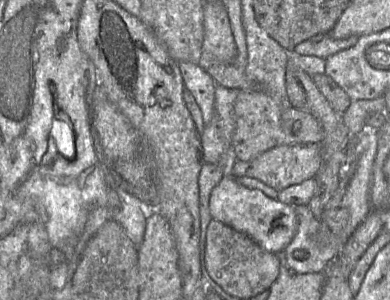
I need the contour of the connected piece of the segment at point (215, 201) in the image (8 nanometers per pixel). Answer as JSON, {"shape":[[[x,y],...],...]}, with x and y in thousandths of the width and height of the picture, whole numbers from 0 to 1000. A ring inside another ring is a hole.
{"shape":[[[574,590],[546,630],[538,657],[544,727],[636,783],[677,833],[700,847],[718,847],[759,780],[756,697],[744,683],[685,657],[664,633],[621,617],[608,597]]]}

